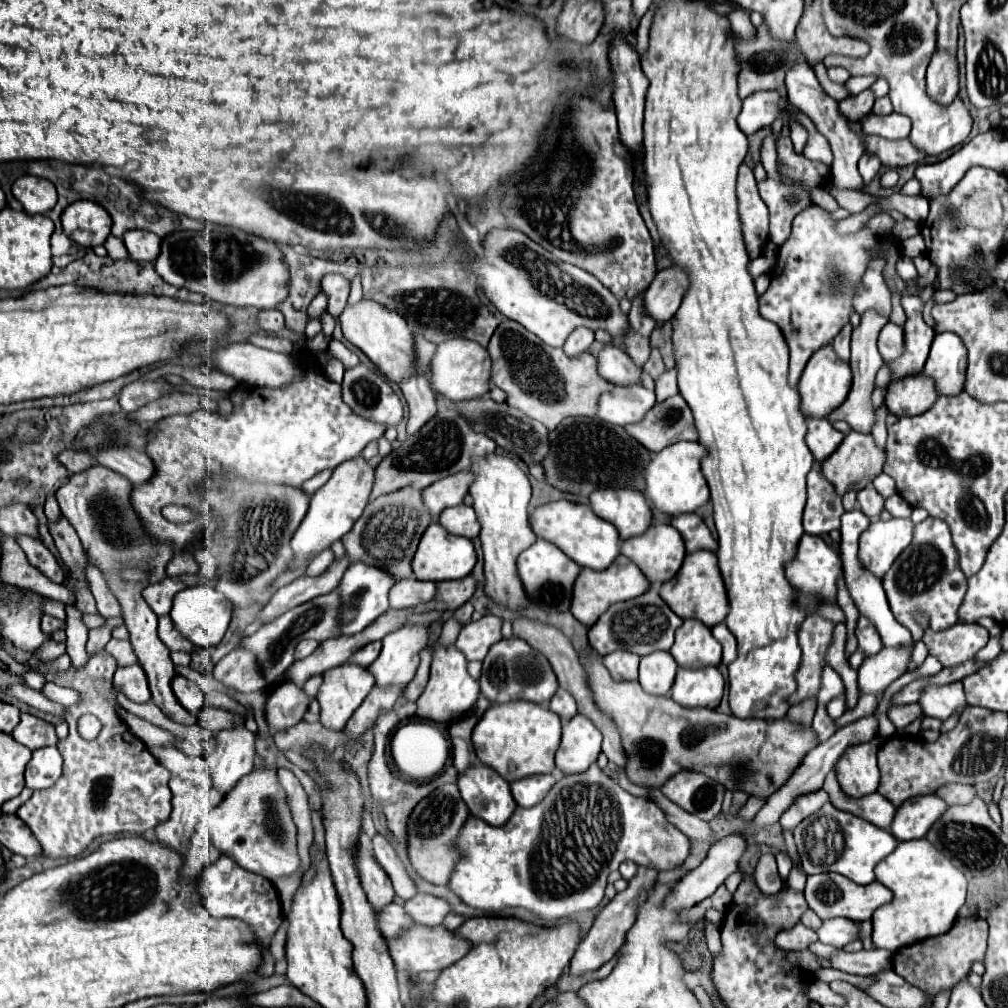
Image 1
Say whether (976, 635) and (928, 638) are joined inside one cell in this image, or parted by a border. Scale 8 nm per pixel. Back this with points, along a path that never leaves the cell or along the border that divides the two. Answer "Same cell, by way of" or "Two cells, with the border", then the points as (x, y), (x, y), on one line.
Same cell, by way of (952, 653)

